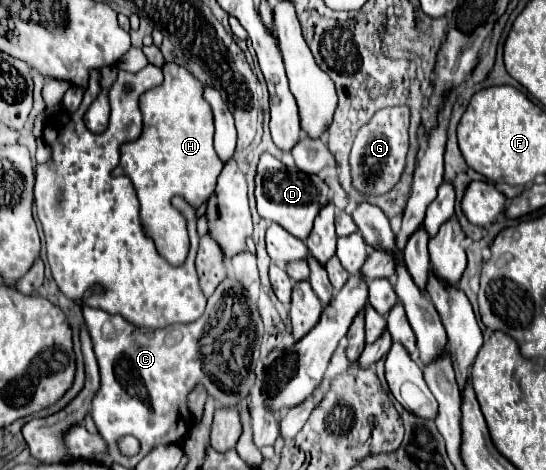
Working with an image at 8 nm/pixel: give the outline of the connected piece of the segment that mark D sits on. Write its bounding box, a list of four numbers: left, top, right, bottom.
[255,152,329,240]

